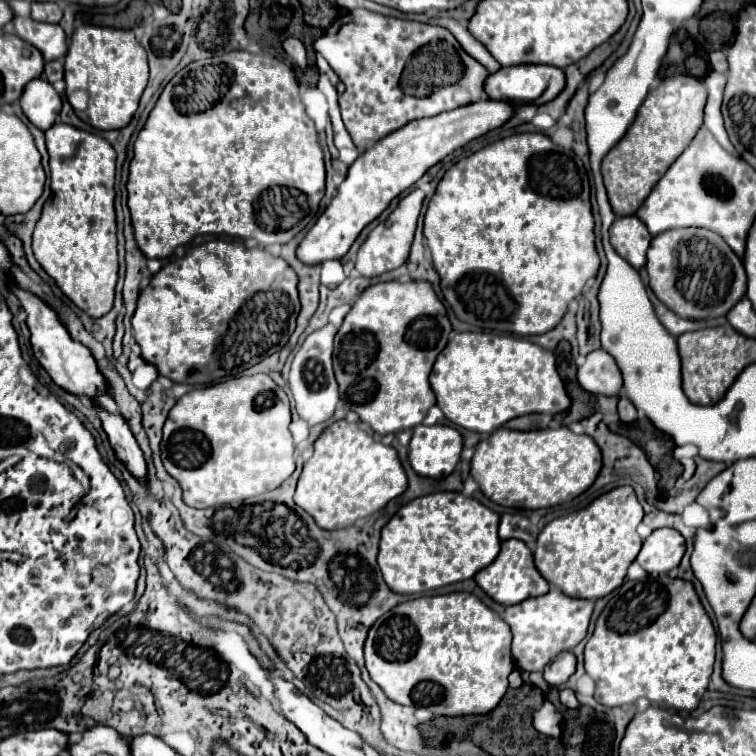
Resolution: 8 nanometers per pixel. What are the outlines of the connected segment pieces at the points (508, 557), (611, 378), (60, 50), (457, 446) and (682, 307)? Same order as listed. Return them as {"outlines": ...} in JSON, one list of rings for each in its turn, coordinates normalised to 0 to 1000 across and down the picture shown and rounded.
{"outlines":[[[[673,713],[663,718],[663,731],[657,734],[657,739],[636,753],[628,761],[631,774],[657,798],[663,800],[684,800],[700,790],[713,790],[721,787],[726,782],[726,771],[716,763],[716,758],[710,755],[708,745],[705,745],[705,731],[697,726],[694,718],[684,716],[684,713]]],[[[798,462],[776,470],[774,483],[769,483],[763,491],[763,501],[769,512],[784,522],[816,522],[824,512],[821,491],[813,475]]],[[[20,22],[17,36],[30,54],[38,54],[54,67],[60,81],[81,78],[89,70],[89,49],[81,33],[52,30],[38,22]]],[[[552,562],[541,586],[544,618],[557,631],[591,631],[607,612],[612,578],[594,562]]],[[[885,303],[864,313],[856,332],[856,361],[858,380],[872,393],[872,398],[906,422],[940,422],[962,417],[962,411],[978,396],[983,396],[988,385],[983,345],[948,308],[938,303]]]]}

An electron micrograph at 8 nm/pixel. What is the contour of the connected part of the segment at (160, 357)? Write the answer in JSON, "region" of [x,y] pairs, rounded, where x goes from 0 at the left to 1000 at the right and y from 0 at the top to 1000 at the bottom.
{"region":[[[292,316],[255,325],[253,335],[221,348],[202,364],[202,372],[187,385],[176,417],[176,446],[187,459],[187,472],[231,507],[276,509],[298,496],[311,499],[380,456],[398,409],[393,374],[396,366],[382,348],[345,327],[329,329],[321,321]]]}

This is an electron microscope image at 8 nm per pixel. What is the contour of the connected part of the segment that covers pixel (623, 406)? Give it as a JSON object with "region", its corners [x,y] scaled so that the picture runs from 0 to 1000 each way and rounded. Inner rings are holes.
{"region":[[[829,525],[819,528],[819,552],[824,560],[837,560],[843,554],[843,541],[837,538],[837,533]]]}

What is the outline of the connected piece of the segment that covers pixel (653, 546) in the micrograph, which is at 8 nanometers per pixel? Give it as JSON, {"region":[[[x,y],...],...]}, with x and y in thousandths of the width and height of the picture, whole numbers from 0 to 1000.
{"region":[[[869,700],[869,705],[861,705],[848,731],[843,734],[843,745],[858,758],[858,761],[874,761],[893,753],[906,731],[906,713],[901,705],[890,700]]]}

